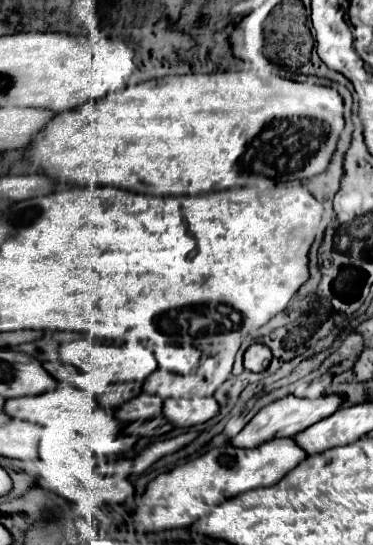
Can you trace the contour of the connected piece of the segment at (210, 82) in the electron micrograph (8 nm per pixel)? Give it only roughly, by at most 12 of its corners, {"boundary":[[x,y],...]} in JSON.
{"boundary":[[151,79],[27,149],[65,185],[149,195],[323,173],[333,87]]}

